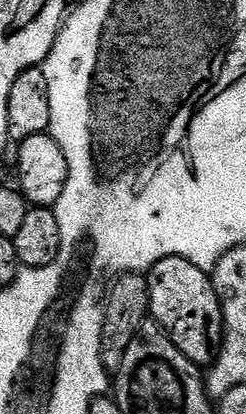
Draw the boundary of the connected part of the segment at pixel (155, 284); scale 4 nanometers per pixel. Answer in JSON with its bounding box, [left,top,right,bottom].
[146,255,224,365]

